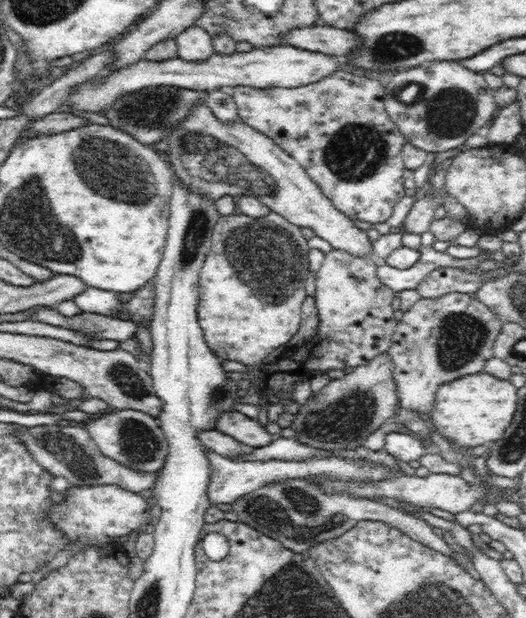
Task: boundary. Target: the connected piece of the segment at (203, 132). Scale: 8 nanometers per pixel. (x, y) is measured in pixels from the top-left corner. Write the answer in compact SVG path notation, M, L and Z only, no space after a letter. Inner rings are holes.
M205 103L196 104L190 110L190 114L180 124L174 126L173 131L166 136L166 141L169 144L169 152L165 153L164 157L173 166L174 176L188 189L196 189L200 195L206 195L208 199L214 199L214 202L225 194L234 198L242 194L257 197L271 212L282 216L290 224L312 228L315 235L329 242L333 249L349 252L358 258L371 256L373 242L366 235L366 231L356 228L356 224L346 216L346 213L334 207L295 158L284 152L269 136L254 130L241 120L220 122Z

